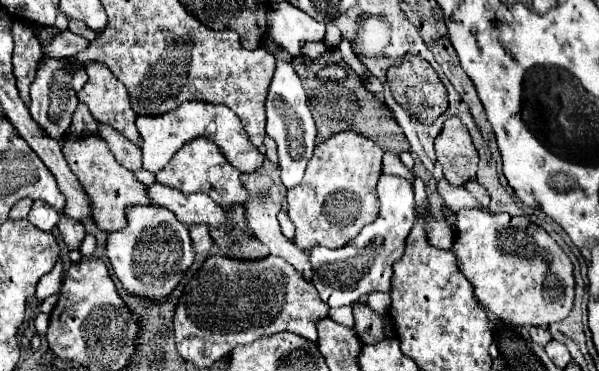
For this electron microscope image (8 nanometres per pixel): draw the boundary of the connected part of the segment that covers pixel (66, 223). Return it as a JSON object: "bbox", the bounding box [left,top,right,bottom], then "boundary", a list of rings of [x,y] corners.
{"bbox":[57,214,86,250],"boundary":[[[62,214],[60,221],[57,223],[57,227],[69,250],[78,249],[80,247],[86,235],[85,228],[81,222]]]}

